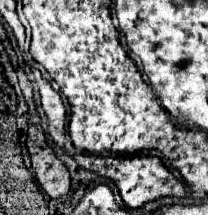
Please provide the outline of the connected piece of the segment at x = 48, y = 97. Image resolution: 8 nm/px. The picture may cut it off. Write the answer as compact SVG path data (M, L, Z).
M48 80L38 81L41 107L47 118L49 118L49 134L53 138L53 142L63 148L63 120L67 118L67 112L64 108L59 92L55 91Z

